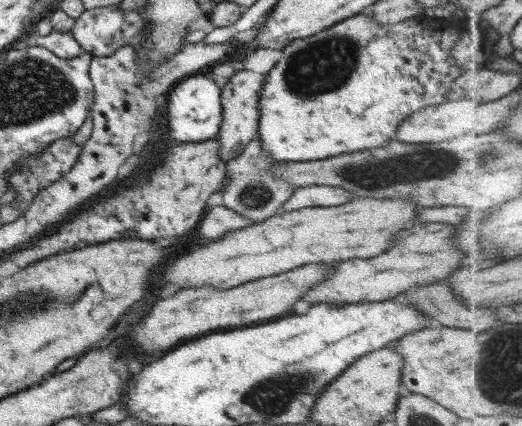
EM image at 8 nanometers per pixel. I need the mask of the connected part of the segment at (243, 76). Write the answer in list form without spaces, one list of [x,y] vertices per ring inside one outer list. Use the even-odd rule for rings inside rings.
[[[242,69],[236,70],[228,82],[221,87],[223,122],[216,139],[220,142],[219,154],[225,163],[237,158],[237,155],[245,149],[245,145],[257,137],[260,117],[259,99],[266,80],[267,74]]]

